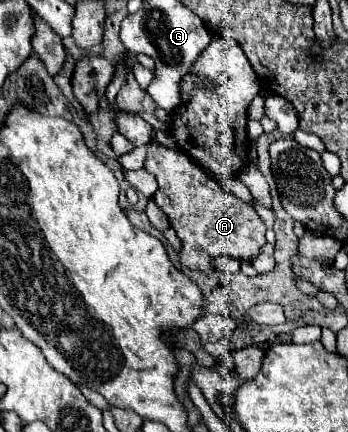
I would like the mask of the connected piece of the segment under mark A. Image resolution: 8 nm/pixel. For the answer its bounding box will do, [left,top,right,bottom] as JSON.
[143,146,265,272]

